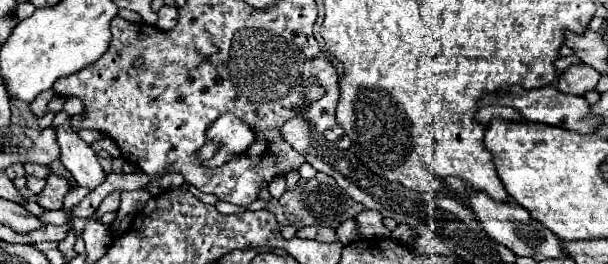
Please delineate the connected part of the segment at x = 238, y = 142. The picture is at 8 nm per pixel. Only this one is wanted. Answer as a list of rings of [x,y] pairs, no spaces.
[[[224,114],[210,124],[210,128],[206,130],[206,140],[218,146],[216,154],[206,160],[206,166],[214,168],[224,164],[232,154],[244,152],[252,144],[252,132],[248,130],[248,126],[238,122],[234,114]]]

